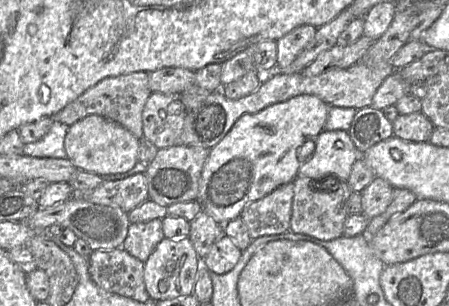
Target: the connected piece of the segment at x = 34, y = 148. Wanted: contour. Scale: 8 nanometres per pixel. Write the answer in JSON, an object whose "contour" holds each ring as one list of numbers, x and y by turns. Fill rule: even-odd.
{"contour":[[53,121,48,133,40,140,24,144,24,155,39,158,66,158,64,140,69,126]]}

